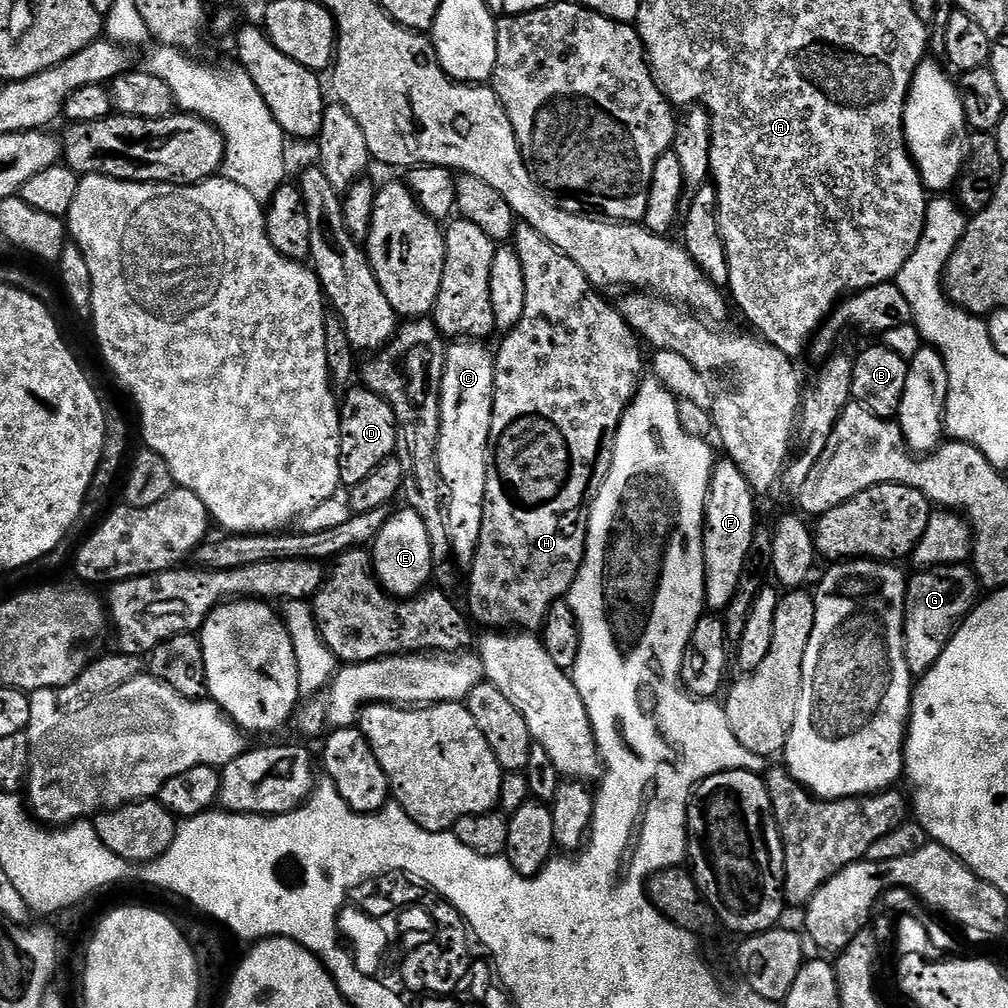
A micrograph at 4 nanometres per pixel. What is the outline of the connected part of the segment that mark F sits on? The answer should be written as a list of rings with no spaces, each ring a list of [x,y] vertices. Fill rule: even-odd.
[[[720,458],[712,469],[712,485],[708,491],[708,508],[704,511],[704,602],[713,613],[723,613],[738,591],[738,578],[742,570],[748,567],[750,542],[756,537],[756,500],[751,486],[746,482],[742,470],[730,459]]]

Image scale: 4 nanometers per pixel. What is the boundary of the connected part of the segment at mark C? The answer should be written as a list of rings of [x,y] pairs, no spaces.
[[[467,338],[447,345],[444,357],[444,382],[440,390],[440,449],[438,466],[440,479],[446,489],[446,511],[448,514],[448,537],[452,539],[452,554],[457,565],[471,565],[478,550],[478,538],[482,538],[482,518],[486,502],[486,478],[490,463],[492,443],[492,411],[494,410],[494,378],[496,358],[493,349],[484,342],[473,342]]]

